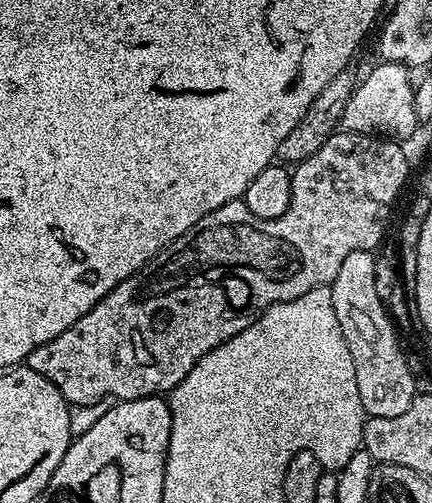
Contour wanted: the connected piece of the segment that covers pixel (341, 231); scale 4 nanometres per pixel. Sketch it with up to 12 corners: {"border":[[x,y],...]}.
{"border":[[399,141],[212,210],[26,356],[71,406],[169,394],[386,236]]}

